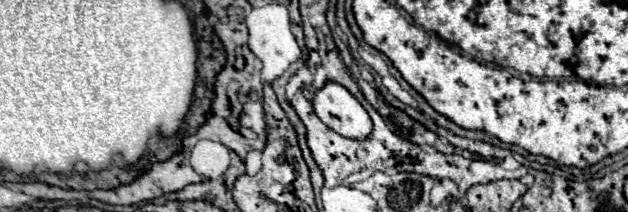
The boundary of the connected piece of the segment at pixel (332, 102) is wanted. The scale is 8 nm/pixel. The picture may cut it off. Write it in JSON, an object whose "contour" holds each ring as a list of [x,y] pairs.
{"contour":[[[328,81],[328,85],[318,89],[310,101],[318,119],[332,131],[350,139],[364,139],[370,135],[372,121],[366,109],[342,85]]]}

